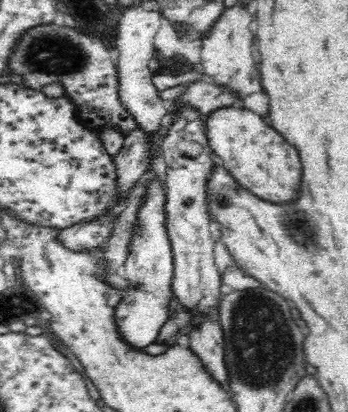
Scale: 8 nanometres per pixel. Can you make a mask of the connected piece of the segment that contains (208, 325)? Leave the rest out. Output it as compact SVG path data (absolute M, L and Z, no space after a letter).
M206 320L201 325L194 326L190 347L196 353L198 361L204 365L208 375L214 377L216 383L220 383L222 389L228 390L230 385L230 373L226 369L226 353L224 353L223 330L218 321Z

